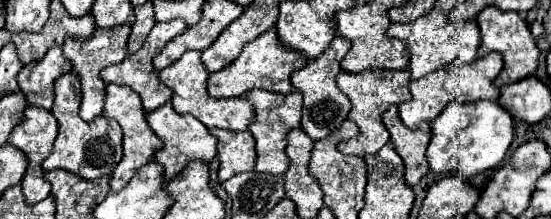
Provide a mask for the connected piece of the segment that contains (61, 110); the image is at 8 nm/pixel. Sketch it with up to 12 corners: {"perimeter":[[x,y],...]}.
{"perimeter":[[80,79],[54,83],[58,121],[44,171],[80,179],[112,175],[122,131],[102,115],[78,115]]}

